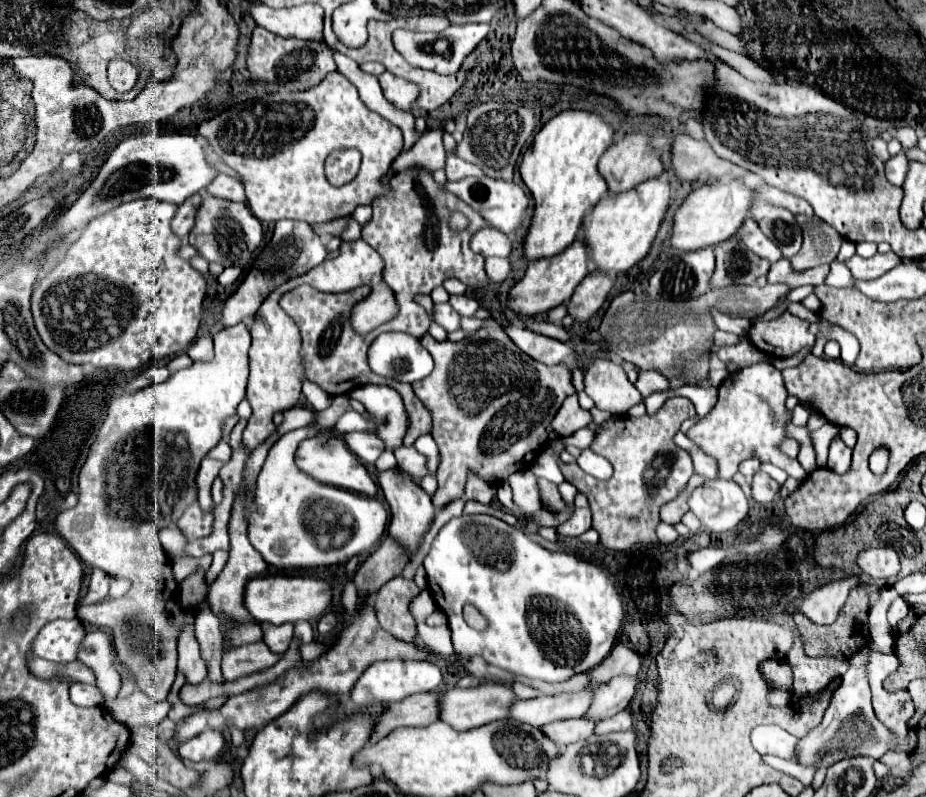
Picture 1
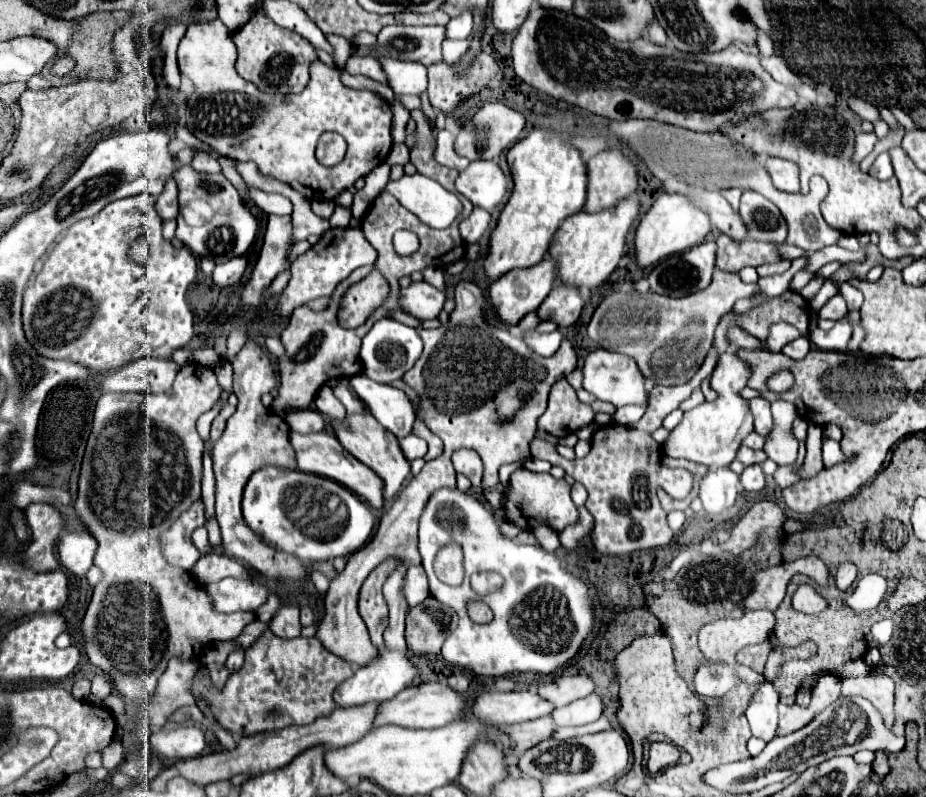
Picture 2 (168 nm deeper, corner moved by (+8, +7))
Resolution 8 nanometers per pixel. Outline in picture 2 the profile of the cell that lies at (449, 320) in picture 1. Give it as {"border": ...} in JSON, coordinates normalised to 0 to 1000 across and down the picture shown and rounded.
{"border":[[[458,351],[445,354],[441,361],[432,361],[432,386],[451,402],[471,399],[479,384],[479,376],[479,366]]]}

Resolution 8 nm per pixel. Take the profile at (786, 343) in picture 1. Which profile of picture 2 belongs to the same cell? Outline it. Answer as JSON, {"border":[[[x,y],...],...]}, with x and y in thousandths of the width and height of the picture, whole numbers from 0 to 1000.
{"border":[[[849,364],[847,369],[842,369],[838,374],[829,374],[823,381],[816,381],[812,389],[808,389],[803,394],[786,391],[773,412],[769,437],[775,444],[780,444],[784,439],[784,417],[790,409],[806,414],[810,422],[827,427],[829,412],[834,407],[851,404],[868,417],[873,412],[873,399],[875,399],[875,381],[862,366]]]}

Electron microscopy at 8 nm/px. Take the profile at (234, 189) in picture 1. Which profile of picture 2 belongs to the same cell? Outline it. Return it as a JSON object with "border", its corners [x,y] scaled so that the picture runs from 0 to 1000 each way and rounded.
{"border":[[[210,188],[207,211],[214,216],[238,216],[238,206],[235,206],[233,196],[229,196],[227,191],[220,191],[220,188]]]}

